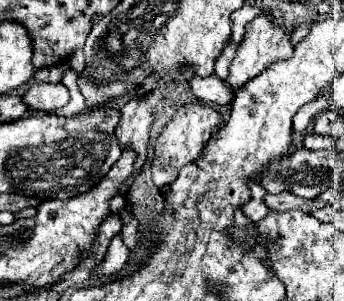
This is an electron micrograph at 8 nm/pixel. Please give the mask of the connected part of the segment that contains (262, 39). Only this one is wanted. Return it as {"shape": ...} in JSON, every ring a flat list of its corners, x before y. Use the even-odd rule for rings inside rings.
{"shape":[[256,16,250,24,246,24,244,40,238,46,234,58,232,58,230,66,228,66,226,82,230,84,232,90,238,90,248,80,252,80,252,76,258,76,260,72,264,72,264,68,268,68,272,62,290,60,292,52,294,52,294,46,290,44,290,34,288,32,280,32,278,28,272,28,272,22,268,20,268,16]]}

